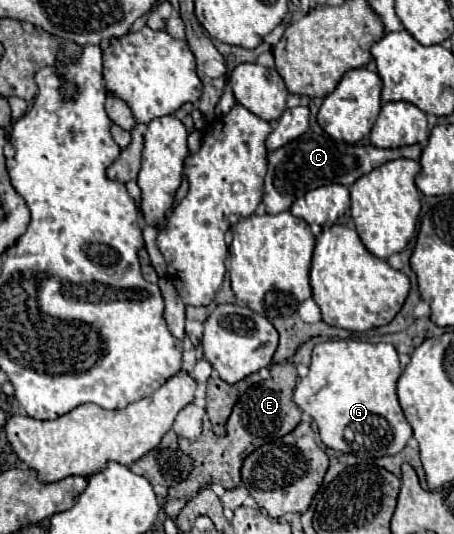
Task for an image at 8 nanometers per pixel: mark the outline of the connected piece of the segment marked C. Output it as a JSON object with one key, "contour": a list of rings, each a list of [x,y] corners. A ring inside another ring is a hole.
{"contour":[[[307,131],[299,139],[269,153],[269,171],[265,175],[265,185],[263,185],[263,205],[267,213],[281,213],[281,211],[287,211],[291,203],[297,197],[305,195],[305,191],[309,189],[323,187],[325,183],[351,185],[361,175],[369,173],[371,169],[391,159],[407,157],[407,159],[419,161],[419,155],[421,155],[421,145],[409,145],[399,149],[379,149],[373,145],[349,145],[343,141],[337,143],[327,135],[317,135],[313,131]]]}

